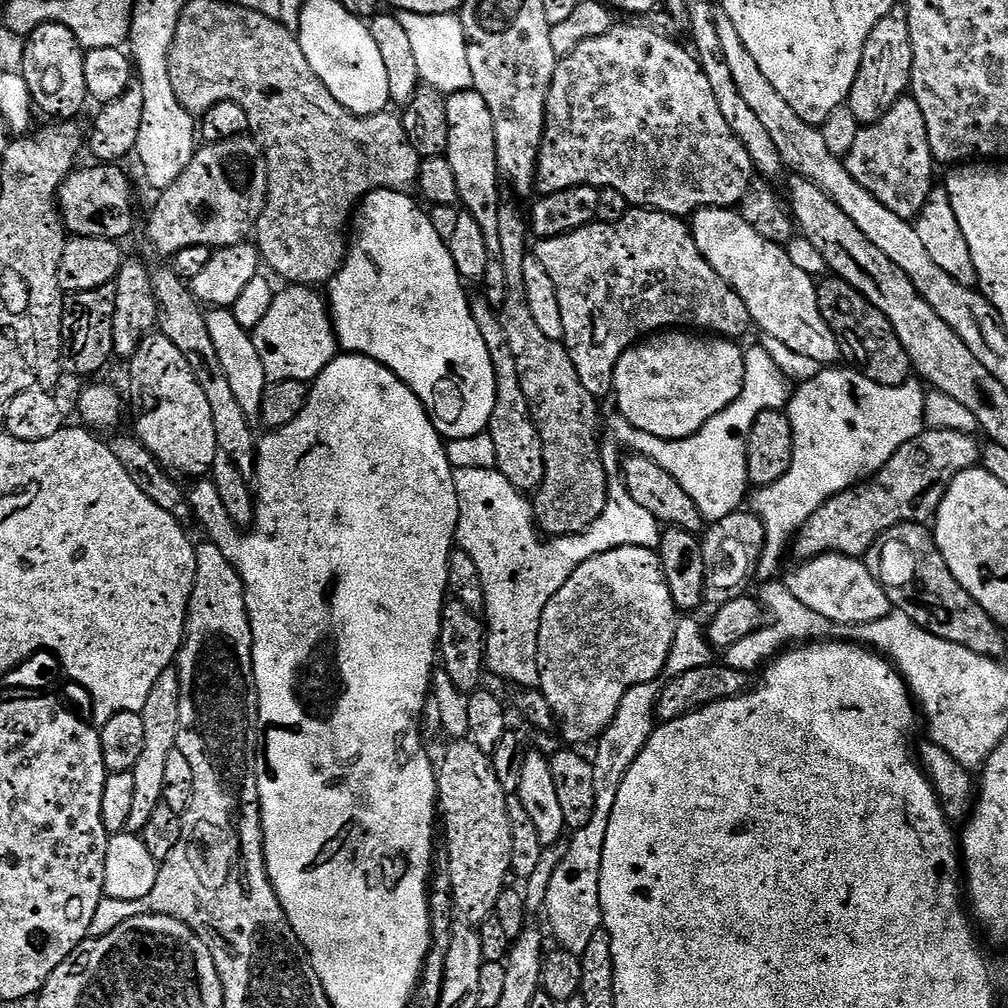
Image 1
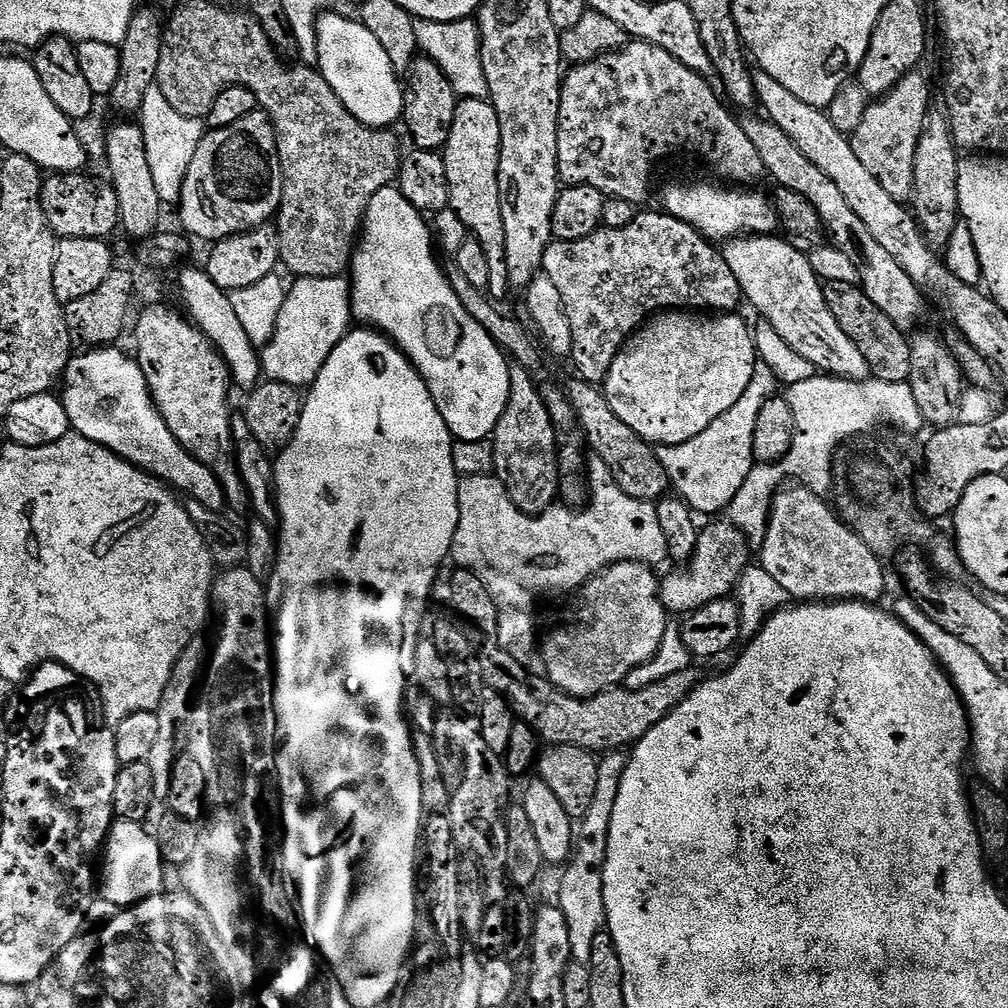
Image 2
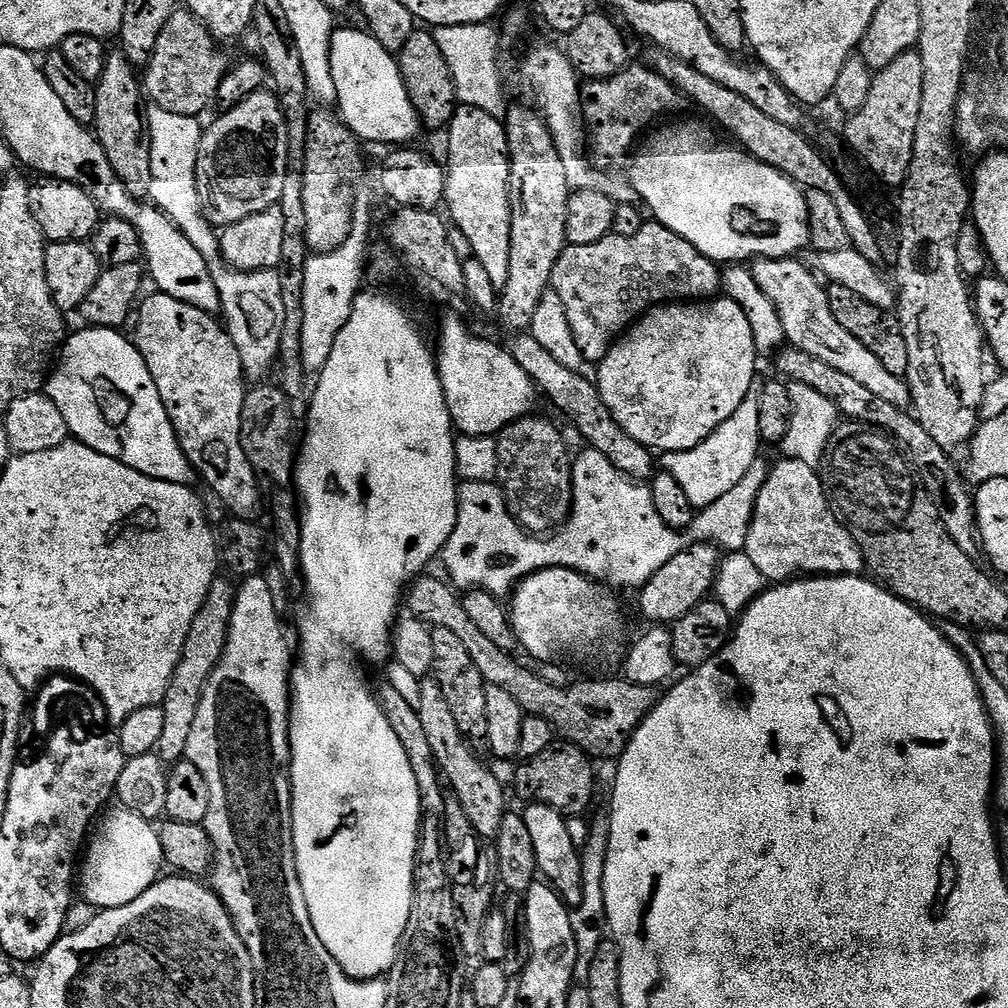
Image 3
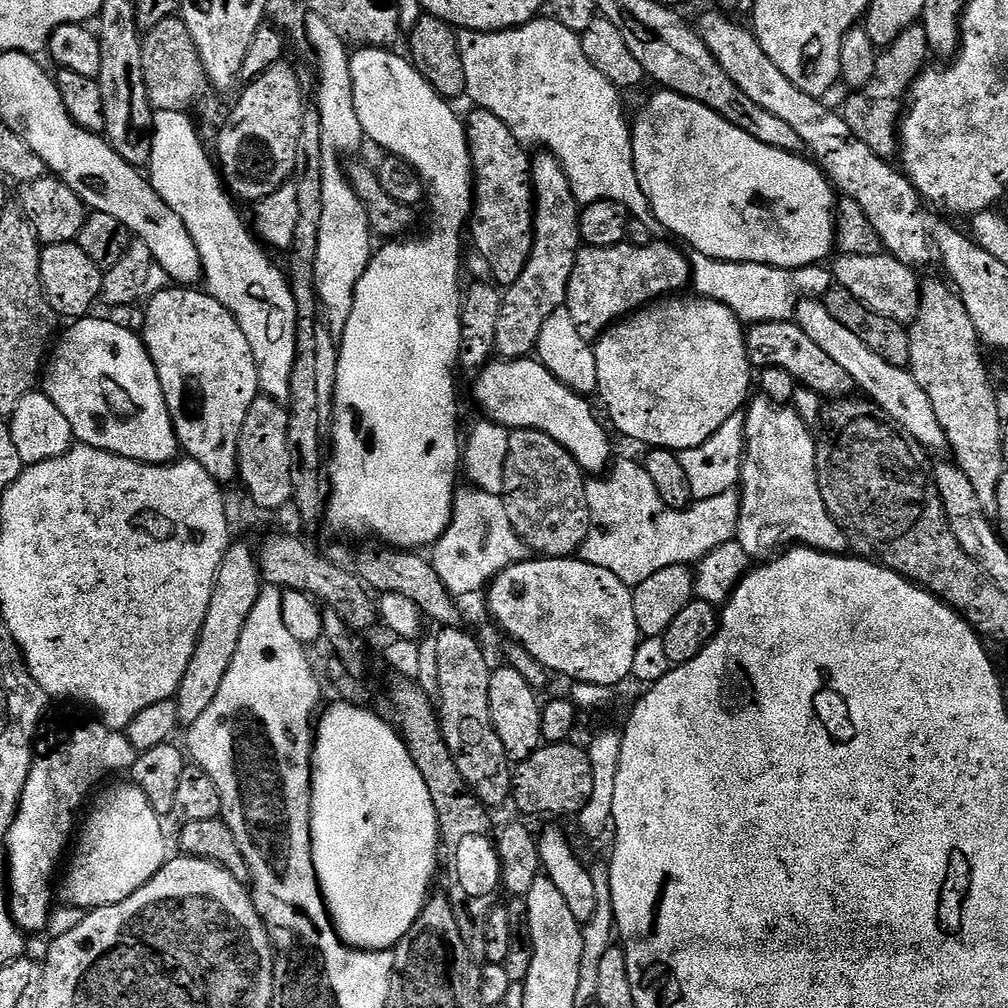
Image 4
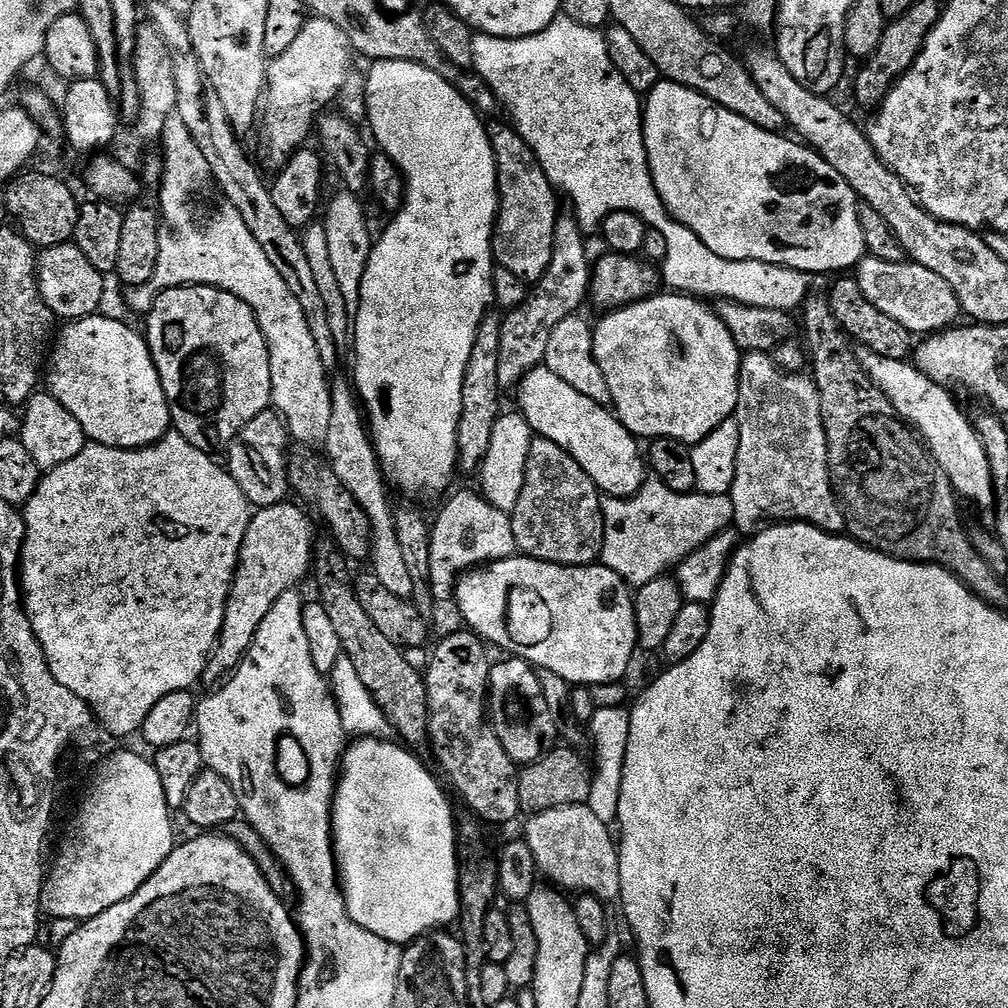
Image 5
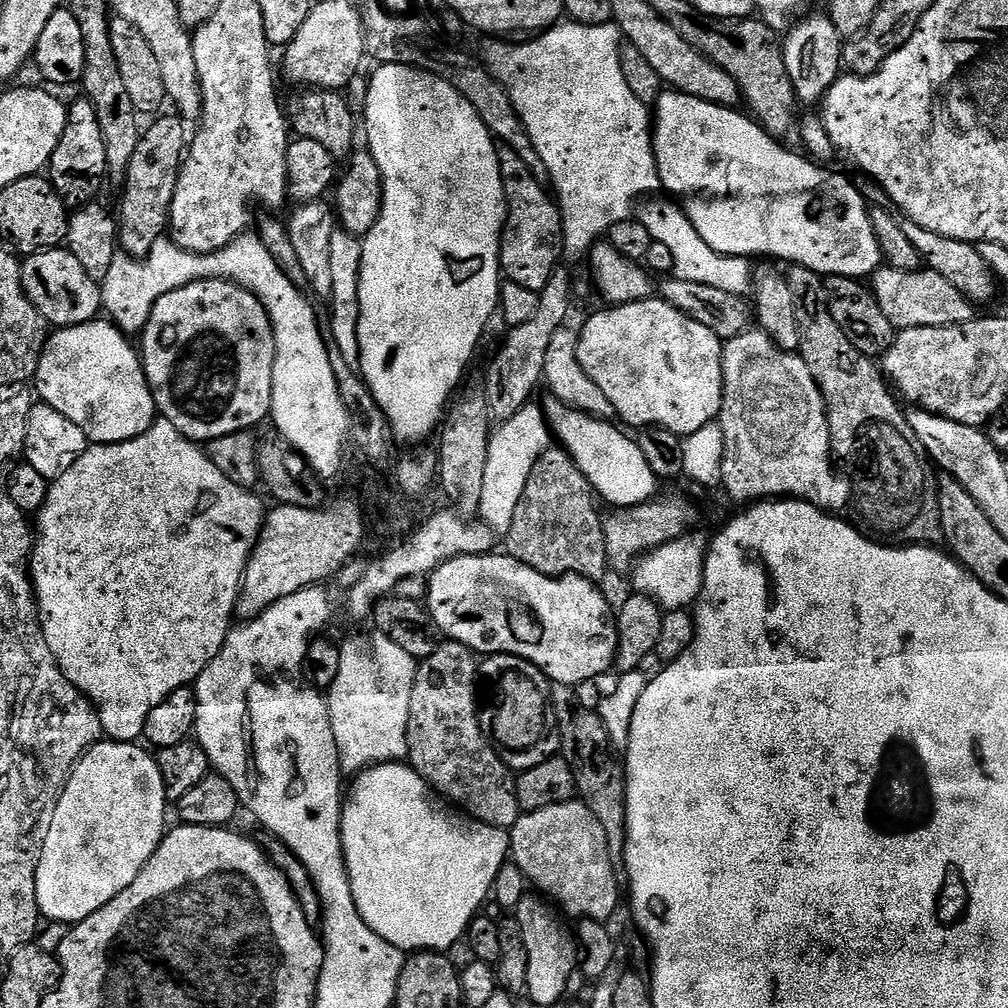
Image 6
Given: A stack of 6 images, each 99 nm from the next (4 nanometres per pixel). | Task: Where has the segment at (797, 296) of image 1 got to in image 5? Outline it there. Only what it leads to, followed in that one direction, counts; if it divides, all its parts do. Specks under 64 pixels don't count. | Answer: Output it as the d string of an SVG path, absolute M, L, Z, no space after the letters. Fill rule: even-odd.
M881 359L866 375L878 389L885 401L894 409L893 413L903 420L917 434L925 446L933 464L952 484L959 497L973 500L980 508L988 508L996 500L992 468L984 443L977 435L975 425L958 411L951 396L939 384L926 378L917 370L915 363L904 360ZM993 488L993 489L992 489Z

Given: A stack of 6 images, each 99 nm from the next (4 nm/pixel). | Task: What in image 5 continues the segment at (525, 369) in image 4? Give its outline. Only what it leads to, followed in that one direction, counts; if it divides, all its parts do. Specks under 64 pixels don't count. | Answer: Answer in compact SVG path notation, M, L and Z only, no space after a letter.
M543 366L525 373L515 385L515 392L519 415L532 427L533 433L539 439L554 442L567 456L574 458L605 497L633 495L646 483L646 460L642 448L636 445L639 444L637 437L628 432L607 407L578 394L578 390L566 386L566 382Z

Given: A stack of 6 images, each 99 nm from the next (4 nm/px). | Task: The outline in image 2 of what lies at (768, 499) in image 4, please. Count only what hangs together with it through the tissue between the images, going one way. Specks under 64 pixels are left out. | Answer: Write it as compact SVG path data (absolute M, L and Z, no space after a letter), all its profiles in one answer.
M785 486L780 489L772 498L772 513L768 519L768 529L766 536L762 542L762 546L758 549L759 567L766 570L766 574L771 574L777 582L782 586L782 590L788 592L789 597L796 602L835 602L837 600L862 600L865 602L879 601L879 596L884 592L884 568L881 557L874 554L874 550L870 550L870 546L866 546L866 542L862 542L862 538L858 538L858 534L853 528L848 527L835 511L830 507L823 495L819 492L812 492L803 486Z

